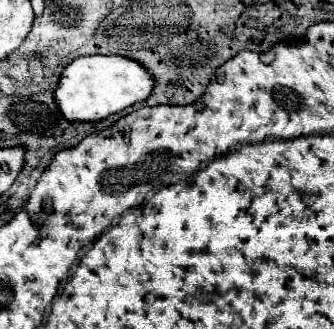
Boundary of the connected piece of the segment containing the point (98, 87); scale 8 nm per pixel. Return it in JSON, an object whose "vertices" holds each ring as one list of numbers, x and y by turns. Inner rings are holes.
{"vertices":[[92,55,74,59,62,71,58,89,54,91,54,101,68,121,102,121,112,113,146,101,152,87,154,79,150,79,140,63,134,63,132,59,120,55]]}

